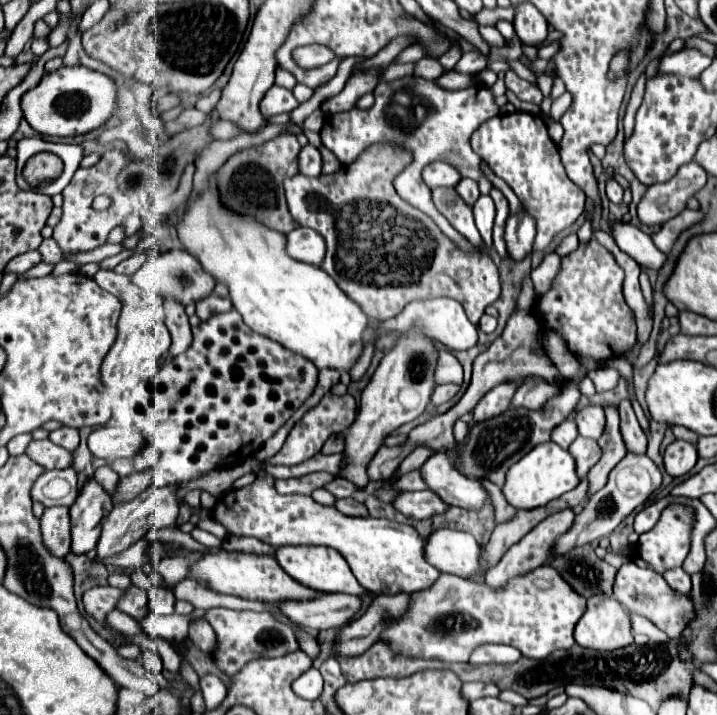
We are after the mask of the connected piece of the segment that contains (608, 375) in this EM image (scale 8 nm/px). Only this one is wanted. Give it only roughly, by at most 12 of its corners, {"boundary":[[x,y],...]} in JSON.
{"boundary":[[598,367],[588,373],[596,391],[614,389],[620,373],[616,369]]}

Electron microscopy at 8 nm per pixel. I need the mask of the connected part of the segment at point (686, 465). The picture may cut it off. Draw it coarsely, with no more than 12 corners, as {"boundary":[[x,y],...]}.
{"boundary":[[674,441],[664,451],[666,473],[686,475],[698,461],[690,441]]}

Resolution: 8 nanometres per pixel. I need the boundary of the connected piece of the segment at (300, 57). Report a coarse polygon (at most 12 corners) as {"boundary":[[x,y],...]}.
{"boundary":[[306,45],[294,51],[294,61],[306,69],[334,57],[324,45]]}

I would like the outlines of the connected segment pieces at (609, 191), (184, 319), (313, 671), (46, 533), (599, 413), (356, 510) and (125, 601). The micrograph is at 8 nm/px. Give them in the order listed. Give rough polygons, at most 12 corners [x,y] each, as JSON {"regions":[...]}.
{"regions":[[[616,179],[606,181],[606,195],[612,203],[622,203],[624,189]],[[164,297],[166,327],[172,335],[168,353],[176,357],[192,343],[182,303]],[[310,667],[292,683],[302,699],[318,699],[322,675]],[[68,507],[44,509],[44,545],[66,557],[72,543]],[[586,405],[574,415],[578,433],[598,439],[604,431],[600,405]],[[336,499],[334,507],[350,517],[366,517],[366,507],[350,499]],[[130,585],[118,609],[144,621],[148,615],[148,595]]]}

